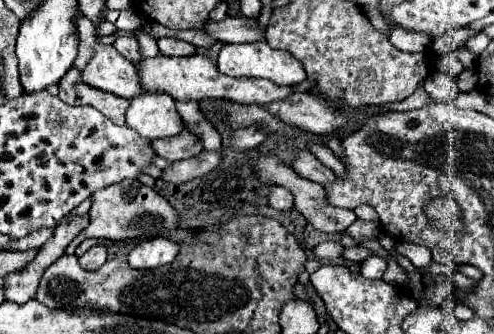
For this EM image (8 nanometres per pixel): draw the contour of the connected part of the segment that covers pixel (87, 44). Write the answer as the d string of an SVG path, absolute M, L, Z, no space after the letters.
M81 16L81 26L77 26L77 30L81 30L81 50L77 54L75 66L83 70L95 54L95 26Z

